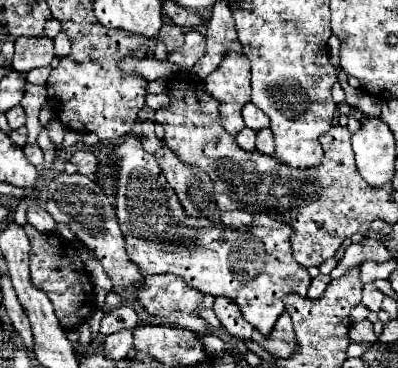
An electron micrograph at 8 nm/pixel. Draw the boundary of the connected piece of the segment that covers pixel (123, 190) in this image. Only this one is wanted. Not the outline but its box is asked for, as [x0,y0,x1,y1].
[107,135,311,337]

